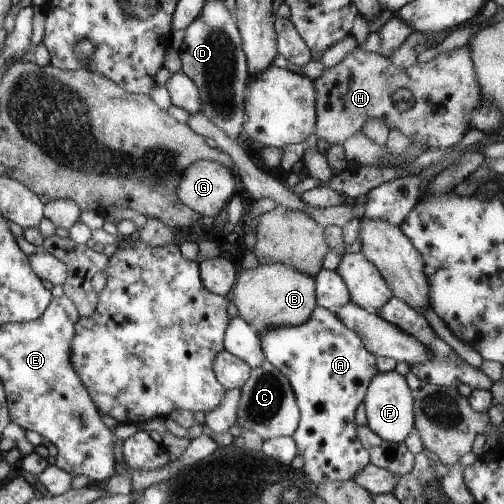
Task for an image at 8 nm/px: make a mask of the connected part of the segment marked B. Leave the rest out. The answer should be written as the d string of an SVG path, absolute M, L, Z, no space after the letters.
M279 263L244 269L237 276L229 299L238 309L237 316L252 325L258 334L304 325L318 306L314 278Z

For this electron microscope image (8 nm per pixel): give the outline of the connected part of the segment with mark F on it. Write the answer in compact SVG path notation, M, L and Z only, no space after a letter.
M396 371L387 372L375 377L370 384L369 394L366 396L366 418L368 428L372 429L382 440L393 444L404 443L408 434L414 430L414 412L416 404L412 400L413 393L410 392L404 376L396 374Z

